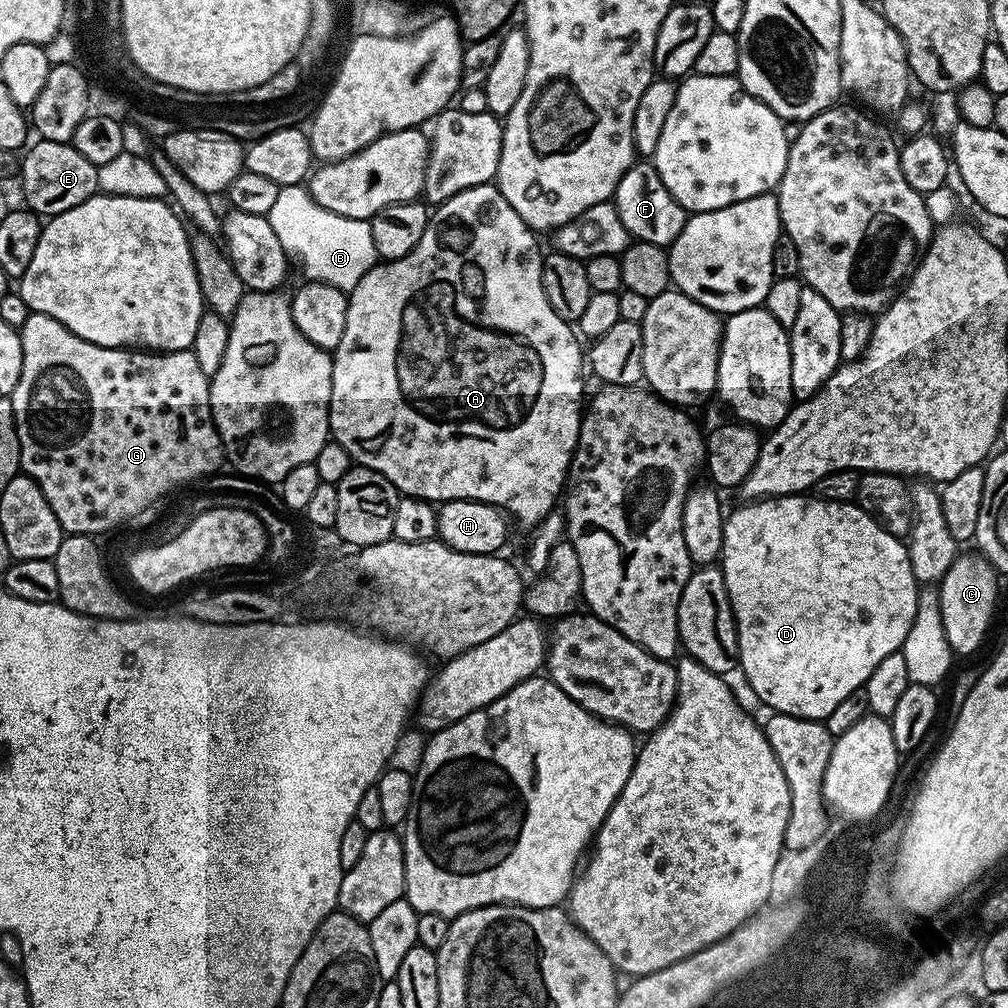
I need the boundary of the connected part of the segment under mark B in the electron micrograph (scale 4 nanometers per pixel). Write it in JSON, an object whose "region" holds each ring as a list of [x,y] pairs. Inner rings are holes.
{"region":[[[304,184],[280,187],[267,218],[278,242],[282,242],[282,250],[295,267],[300,267],[305,281],[324,282],[349,293],[378,262],[371,223],[342,218],[342,214],[318,206]]]}

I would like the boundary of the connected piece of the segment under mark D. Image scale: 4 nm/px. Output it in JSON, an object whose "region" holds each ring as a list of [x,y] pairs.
{"region":[[[801,494],[798,496],[769,496],[751,502],[741,503],[741,508],[727,513],[724,521],[724,537],[718,567],[724,571],[724,585],[730,598],[732,613],[736,619],[736,633],[738,634],[739,671],[744,671],[752,692],[765,704],[772,708],[773,713],[790,714],[794,718],[827,721],[838,702],[854,694],[854,690],[863,688],[867,684],[870,674],[882,662],[882,658],[890,658],[890,654],[901,651],[906,642],[906,634],[910,634],[910,626],[914,626],[914,618],[918,610],[920,588],[914,578],[914,570],[910,566],[908,545],[899,536],[886,531],[860,505],[846,500],[821,500],[815,494]]]}

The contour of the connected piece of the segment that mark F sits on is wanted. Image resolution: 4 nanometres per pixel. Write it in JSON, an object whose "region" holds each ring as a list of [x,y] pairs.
{"region":[[[637,162],[622,174],[622,182],[618,182],[614,203],[618,210],[618,218],[622,218],[622,226],[626,226],[629,237],[642,244],[657,244],[667,249],[668,245],[682,234],[682,226],[686,226],[690,213],[662,186],[662,178],[658,178],[656,165],[651,162]]]}

